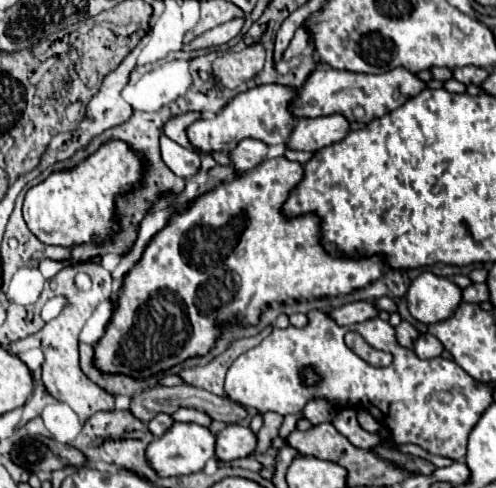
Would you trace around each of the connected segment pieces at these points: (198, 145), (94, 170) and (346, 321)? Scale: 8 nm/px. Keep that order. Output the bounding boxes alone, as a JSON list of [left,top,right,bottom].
[[186,85,296,153],[22,139,148,245],[330,301,378,327]]

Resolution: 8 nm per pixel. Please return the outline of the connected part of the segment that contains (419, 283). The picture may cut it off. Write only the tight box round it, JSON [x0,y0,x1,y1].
[406,273,462,325]

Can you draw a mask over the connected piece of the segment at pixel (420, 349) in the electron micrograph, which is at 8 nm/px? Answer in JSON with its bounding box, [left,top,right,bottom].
[414,333,444,359]

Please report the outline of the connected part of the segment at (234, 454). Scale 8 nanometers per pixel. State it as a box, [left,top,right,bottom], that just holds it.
[216,425,256,461]

